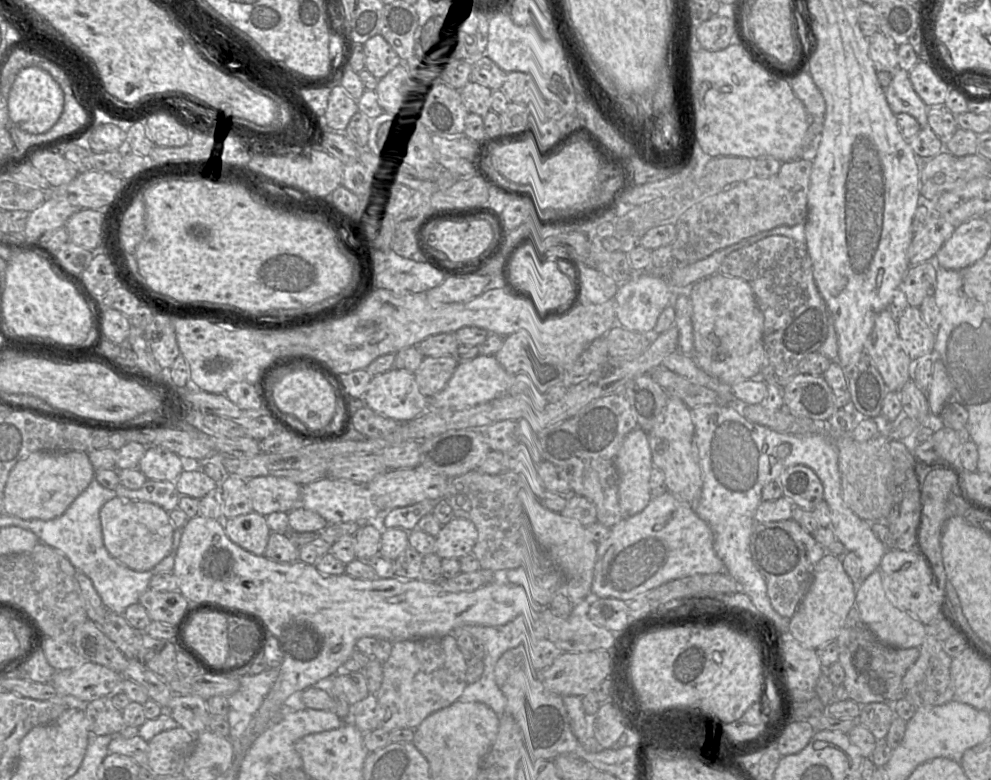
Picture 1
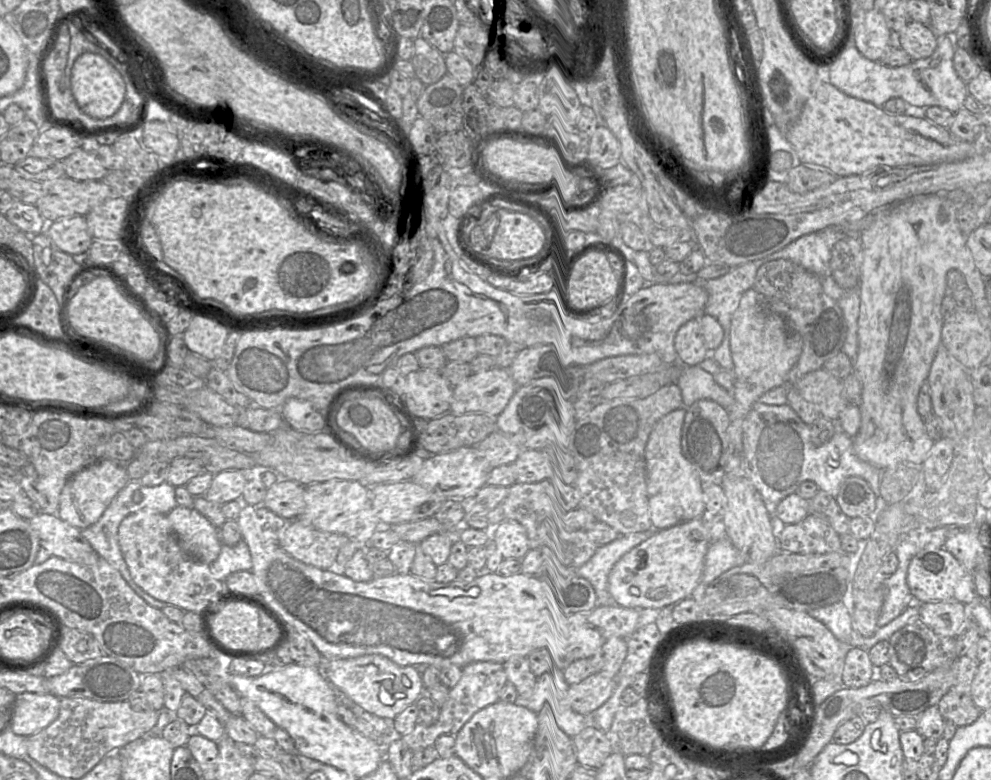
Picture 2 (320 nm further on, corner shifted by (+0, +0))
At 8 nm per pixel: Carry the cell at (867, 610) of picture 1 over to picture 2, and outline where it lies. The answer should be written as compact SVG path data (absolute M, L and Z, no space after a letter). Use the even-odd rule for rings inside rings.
M957 601L919 603L919 620L936 634L957 637L967 628L969 606Z

